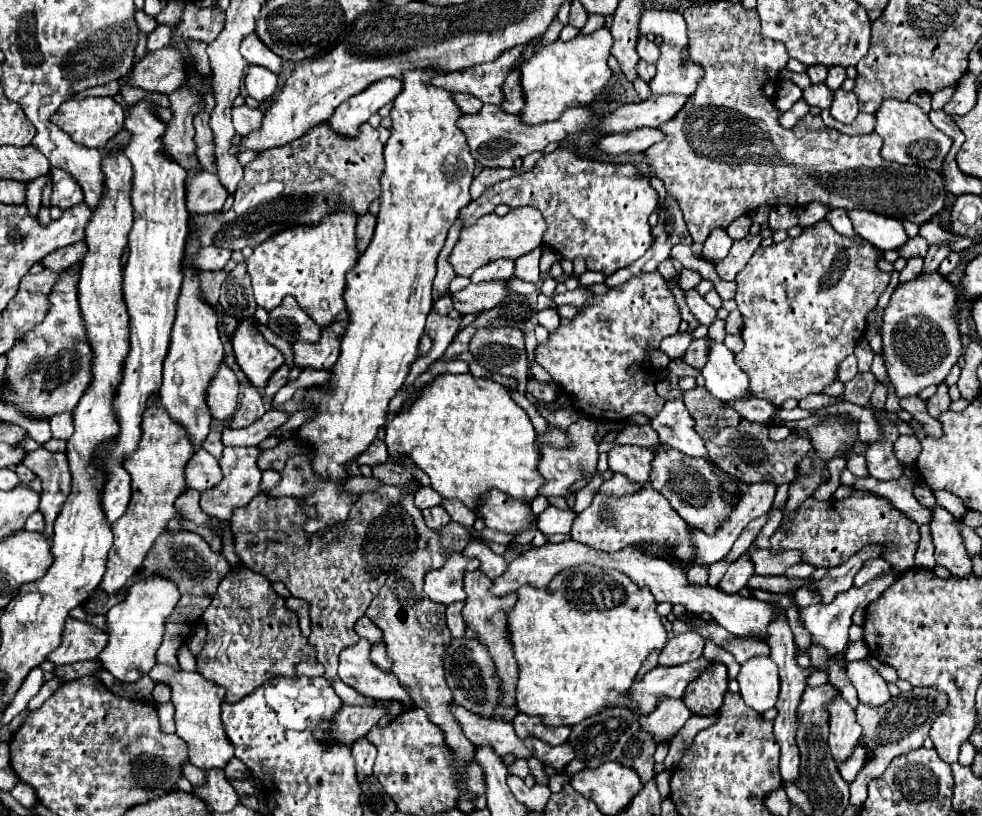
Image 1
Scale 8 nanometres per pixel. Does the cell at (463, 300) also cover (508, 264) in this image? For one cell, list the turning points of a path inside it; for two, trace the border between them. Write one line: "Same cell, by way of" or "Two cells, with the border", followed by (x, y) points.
Two cells, with the border (472, 282), (478, 284), (493, 280), (508, 280)

